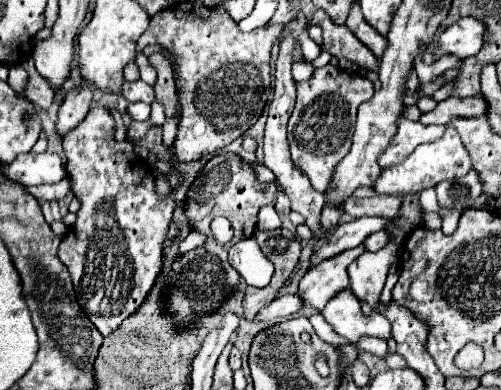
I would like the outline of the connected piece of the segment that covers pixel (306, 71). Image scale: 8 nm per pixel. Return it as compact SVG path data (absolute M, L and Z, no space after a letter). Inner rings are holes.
M295 62L292 65L292 74L296 82L308 80L314 71L314 67L304 63Z

